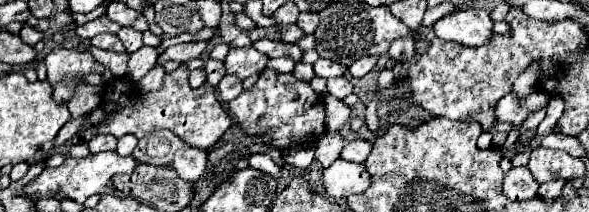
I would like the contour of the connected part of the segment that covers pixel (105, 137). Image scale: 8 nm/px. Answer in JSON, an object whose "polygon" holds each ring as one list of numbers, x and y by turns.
{"polygon":[[97,134,89,140,89,150,91,152,103,152,103,150,115,150,117,146,117,138,111,134]]}

